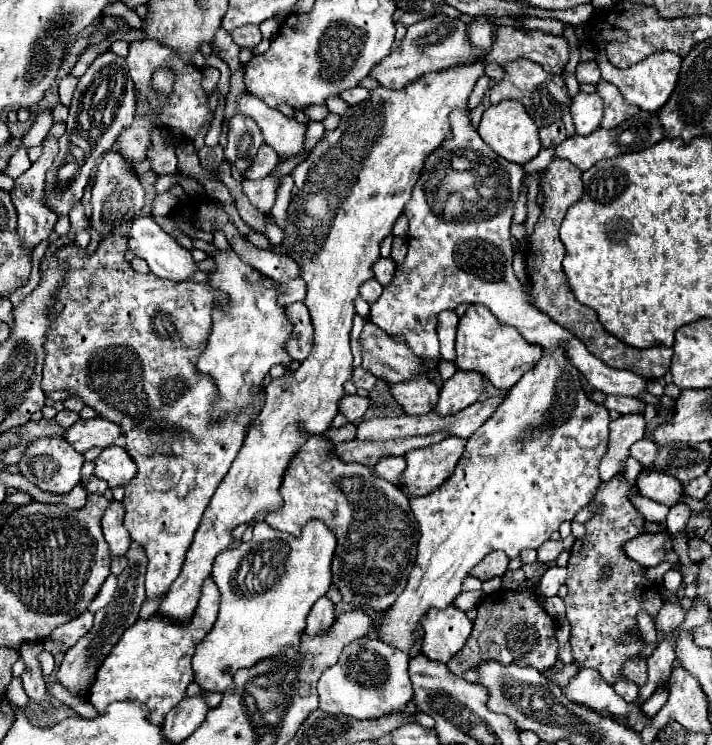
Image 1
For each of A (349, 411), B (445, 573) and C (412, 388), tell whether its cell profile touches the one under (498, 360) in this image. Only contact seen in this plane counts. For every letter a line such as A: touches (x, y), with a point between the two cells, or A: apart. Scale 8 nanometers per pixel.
A: apart
B: touches (525, 373)
C: apart

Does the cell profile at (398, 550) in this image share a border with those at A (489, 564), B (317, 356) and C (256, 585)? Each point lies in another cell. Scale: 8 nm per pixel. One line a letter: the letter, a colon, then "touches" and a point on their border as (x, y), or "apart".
A: apart
B: touches (285, 472)
C: touches (300, 535)

